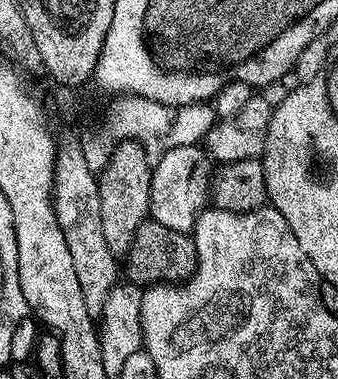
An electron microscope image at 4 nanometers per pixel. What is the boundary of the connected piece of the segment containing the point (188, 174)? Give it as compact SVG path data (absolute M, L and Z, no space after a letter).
M199 144L174 147L173 150L166 151L155 162L152 171L151 220L162 223L162 227L166 227L170 231L191 234L195 230L197 217L205 208L206 194L212 183L213 172L214 162Z

